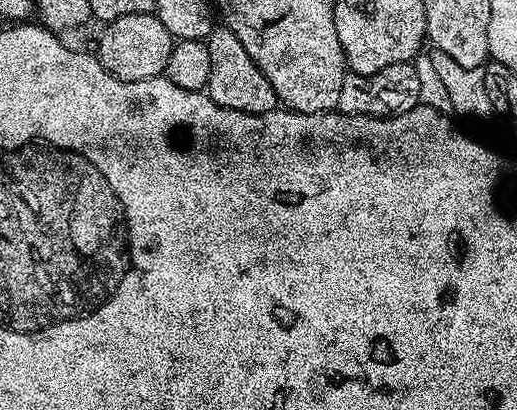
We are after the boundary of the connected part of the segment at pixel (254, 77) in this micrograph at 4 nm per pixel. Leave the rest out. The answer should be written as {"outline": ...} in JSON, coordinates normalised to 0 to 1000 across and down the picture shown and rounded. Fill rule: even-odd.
{"outline":[[[433,61],[414,63],[400,102],[408,129],[408,198],[400,215],[406,241],[418,246],[426,261],[487,280],[538,268],[540,244],[524,198],[485,144],[485,129],[478,129],[478,120],[470,115],[470,100],[455,90],[451,73]]]}

